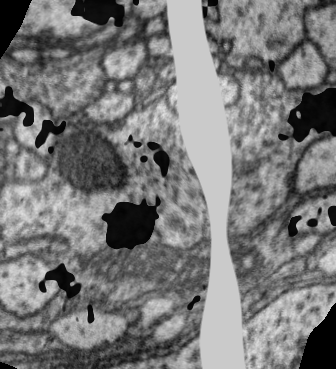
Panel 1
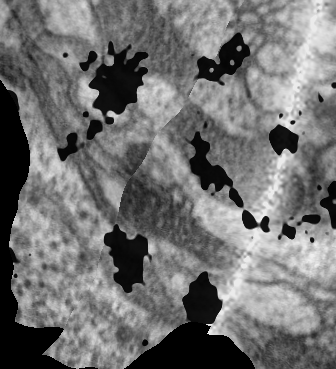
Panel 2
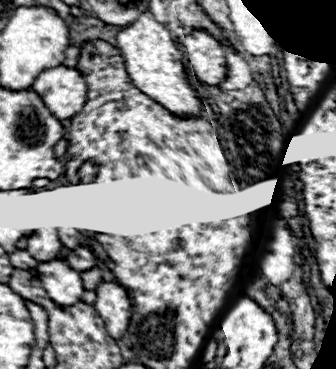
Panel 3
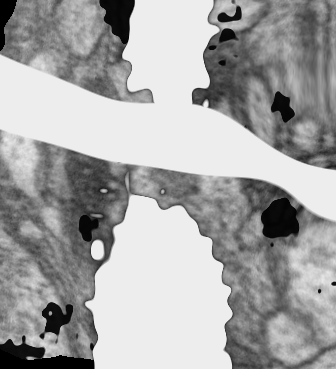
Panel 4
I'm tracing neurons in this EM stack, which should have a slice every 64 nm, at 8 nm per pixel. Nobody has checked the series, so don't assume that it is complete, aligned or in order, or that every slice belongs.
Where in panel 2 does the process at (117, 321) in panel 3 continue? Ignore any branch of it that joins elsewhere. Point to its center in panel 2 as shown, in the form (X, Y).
(270, 92)

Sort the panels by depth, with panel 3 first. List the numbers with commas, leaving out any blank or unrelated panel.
3, 1, 4, 2

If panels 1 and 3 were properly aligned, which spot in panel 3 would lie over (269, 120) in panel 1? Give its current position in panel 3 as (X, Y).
(110, 119)

